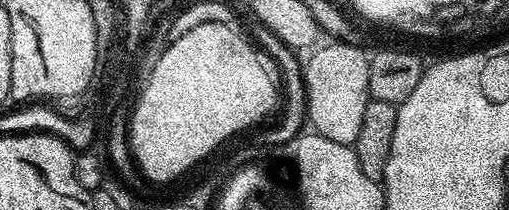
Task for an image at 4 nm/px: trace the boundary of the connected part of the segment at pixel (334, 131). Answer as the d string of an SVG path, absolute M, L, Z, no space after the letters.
M333 40L328 44L322 44L317 47L316 50L313 51L312 54L308 55L307 61L303 66L303 73L305 76L305 101L307 103L307 118L311 123L313 121L312 129L316 131L318 134L322 134L323 136L327 136L327 140L335 140L339 144L343 144L344 146L353 146L357 141L357 137L359 136L359 128L363 128L363 116L367 112L367 104L371 101L369 97L369 59L370 55L368 53L364 54L363 51L360 50L357 46L352 46L349 43L349 40Z

